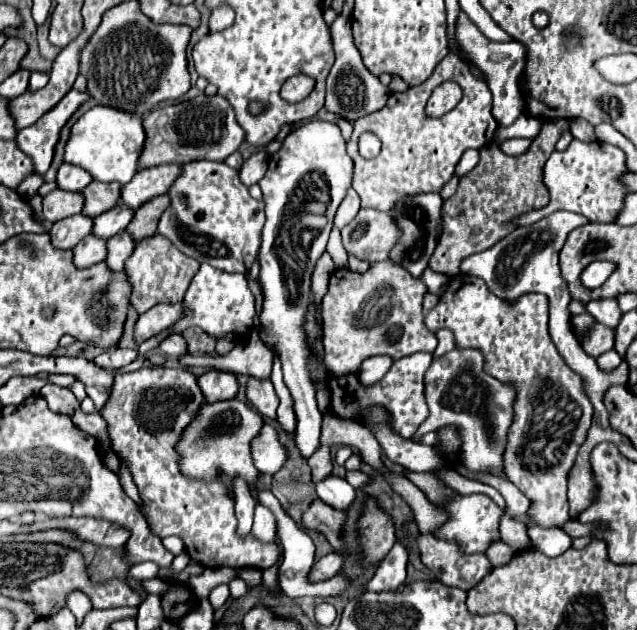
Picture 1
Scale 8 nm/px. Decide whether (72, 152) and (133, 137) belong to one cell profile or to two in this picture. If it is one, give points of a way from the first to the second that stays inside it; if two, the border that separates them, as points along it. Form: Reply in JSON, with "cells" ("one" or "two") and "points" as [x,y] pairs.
{"cells":"one","points":[[128,130]]}

